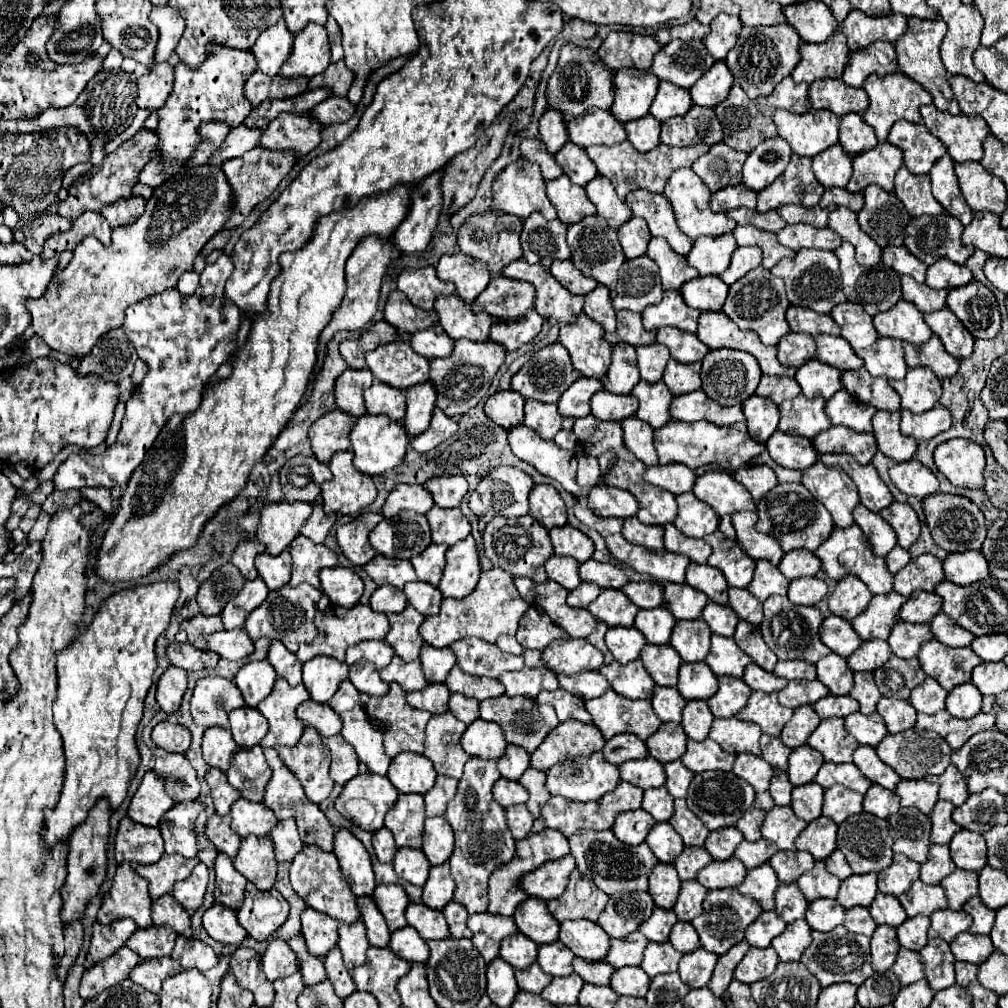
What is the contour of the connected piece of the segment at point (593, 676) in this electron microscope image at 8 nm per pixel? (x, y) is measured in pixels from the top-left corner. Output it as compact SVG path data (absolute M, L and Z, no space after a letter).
M597 670L593 672L581 672L577 676L559 676L559 686L565 688L567 692L573 694L581 694L581 698L589 700L589 698L597 698L601 694L605 694L611 686L605 680L603 674L599 674Z

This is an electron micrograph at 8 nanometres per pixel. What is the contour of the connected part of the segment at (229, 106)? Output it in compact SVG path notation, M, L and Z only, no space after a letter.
M209 42L209 52L205 62L191 70L183 62L175 66L175 86L171 96L167 98L165 106L157 112L159 114L159 146L157 152L163 156L163 162L151 162L147 164L139 176L139 182L157 188L171 176L183 174L187 158L193 156L193 150L197 148L199 134L197 128L201 122L211 122L211 120L221 120L227 122L229 126L239 126L251 110L251 102L243 94L245 80L257 70L257 60L251 50L239 50L239 48L229 48L229 46L217 46L217 42Z

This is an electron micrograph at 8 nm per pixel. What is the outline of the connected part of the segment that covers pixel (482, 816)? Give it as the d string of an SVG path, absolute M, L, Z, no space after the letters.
M471 758L467 764L465 764L465 772L463 772L463 778L459 780L459 788L457 788L457 794L453 798L453 802L449 802L447 806L447 812L445 812L445 818L449 820L453 832L455 832L455 850L449 858L449 864L451 864L451 874L457 882L457 890L455 890L455 896L453 900L463 904L467 908L469 914L481 914L487 910L487 880L491 876L491 872L499 866L499 864L505 864L509 862L513 856L515 856L515 840L509 836L509 828L507 828L507 822L505 822L505 810L493 800L493 794L491 794L491 788L493 784L501 778L499 770L497 770L497 764L495 760L481 760L481 758Z

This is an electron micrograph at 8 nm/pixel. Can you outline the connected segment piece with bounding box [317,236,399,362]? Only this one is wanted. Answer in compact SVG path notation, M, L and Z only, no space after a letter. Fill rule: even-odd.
M363 238L357 246L357 250L349 256L347 266L345 266L345 282L347 282L347 292L345 298L341 302L341 306L333 312L331 322L323 328L321 336L319 336L319 346L317 346L317 360L323 362L325 354L327 354L327 344L329 340L343 330L357 330L363 328L375 314L377 310L377 300L379 300L379 288L381 288L381 278L389 266L391 260L395 260L399 254L397 250L393 250L391 240L381 242L381 238Z

